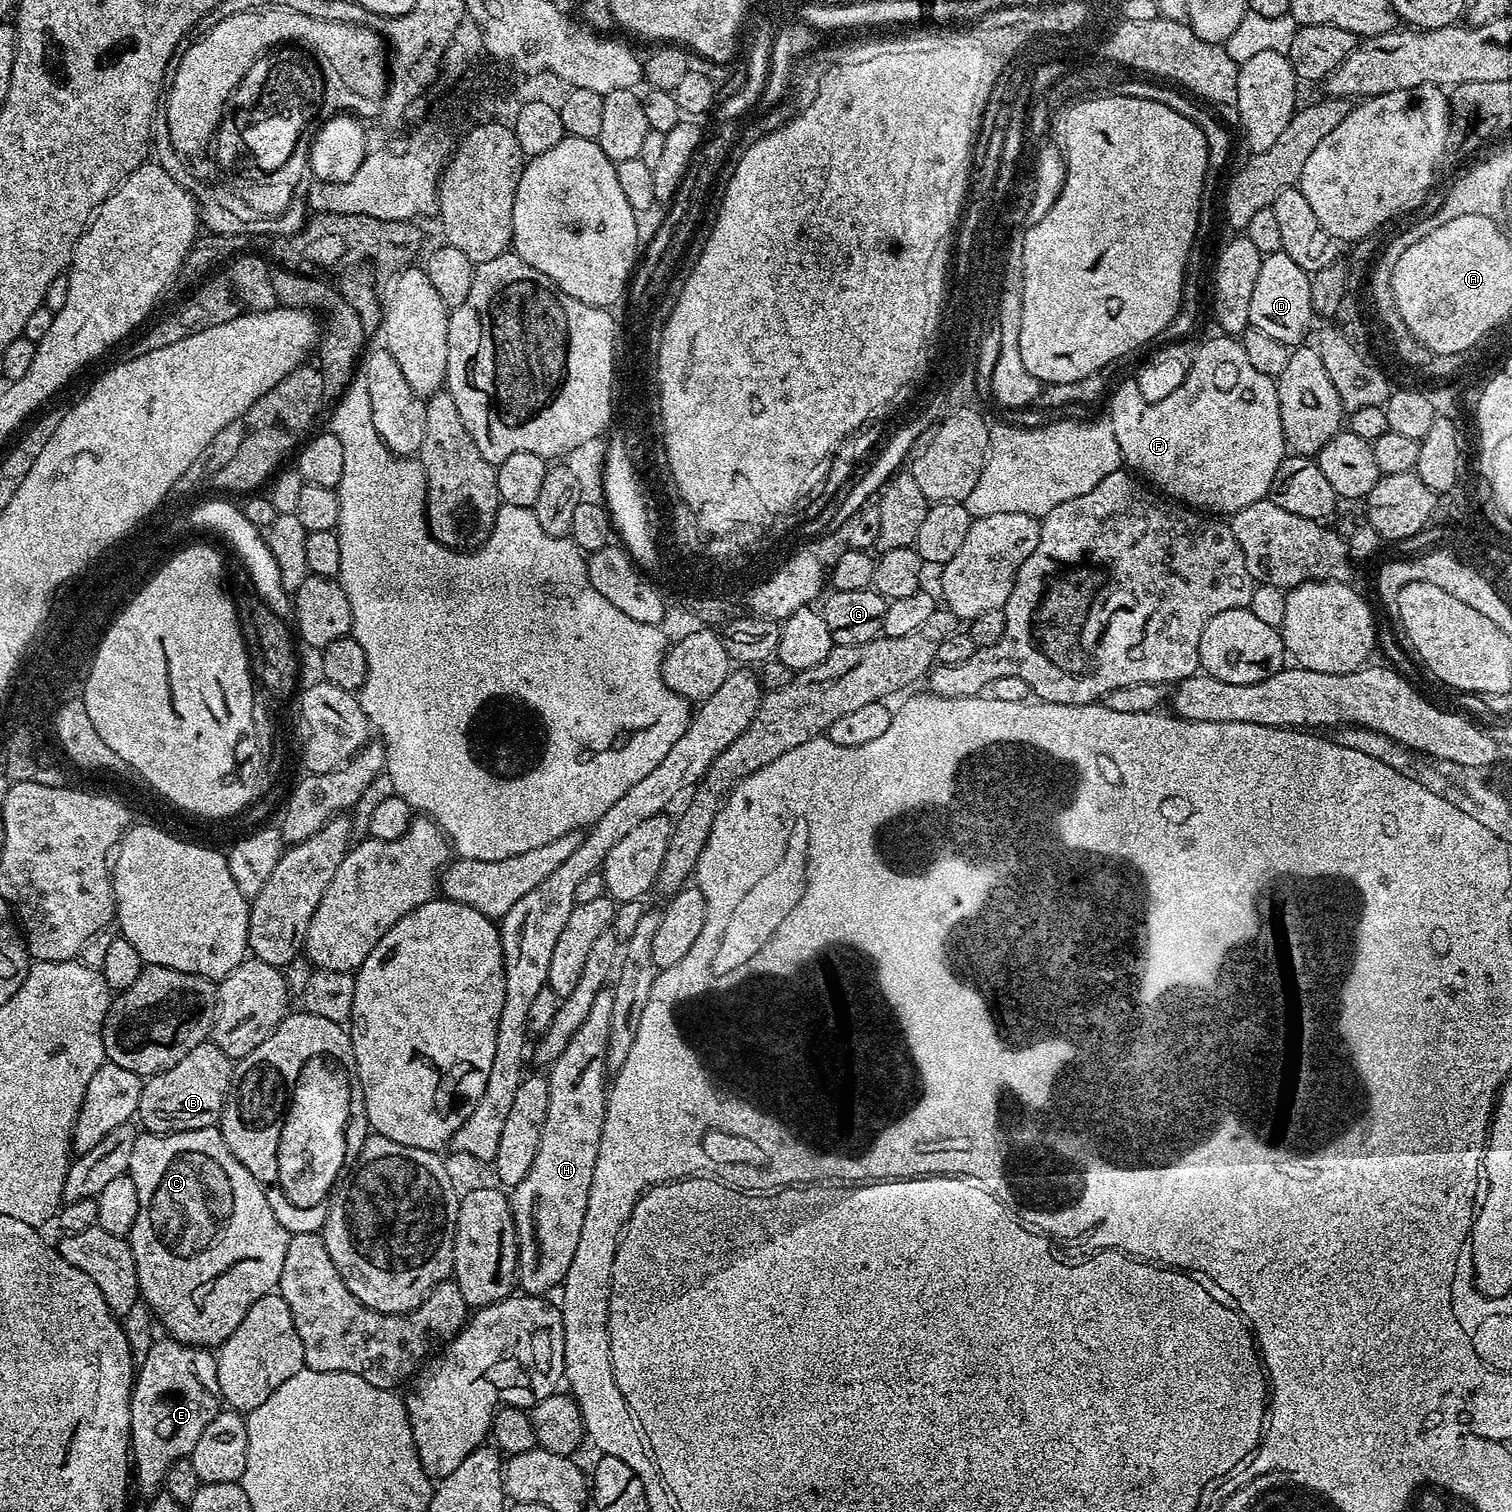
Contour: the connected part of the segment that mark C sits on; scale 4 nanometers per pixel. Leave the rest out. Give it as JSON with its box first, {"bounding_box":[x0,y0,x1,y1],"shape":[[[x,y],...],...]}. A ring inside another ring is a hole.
{"bounding_box":[126,1126,290,1349],"shape":[[[216,1126],[172,1132],[168,1136],[141,1131],[130,1154],[127,1175],[132,1177],[140,1202],[138,1218],[134,1218],[134,1226],[126,1239],[132,1245],[143,1303],[152,1309],[159,1327],[165,1328],[168,1331],[165,1333],[179,1344],[193,1344],[196,1348],[206,1349],[223,1344],[230,1334],[234,1334],[234,1330],[238,1330],[238,1322],[246,1318],[246,1310],[250,1310],[258,1298],[269,1295],[279,1285],[286,1262],[290,1234],[281,1226],[278,1218],[274,1218],[274,1210],[270,1210],[270,1202],[266,1202],[263,1186],[254,1178],[254,1174],[250,1174],[250,1170],[246,1170],[246,1166],[242,1166],[242,1162],[238,1162],[238,1158],[234,1158],[230,1146],[226,1146],[224,1135]],[[254,1258],[260,1258],[260,1272],[252,1272],[250,1266],[250,1280],[246,1280],[246,1302],[196,1302],[196,1292],[204,1294],[206,1302],[222,1276]]]}

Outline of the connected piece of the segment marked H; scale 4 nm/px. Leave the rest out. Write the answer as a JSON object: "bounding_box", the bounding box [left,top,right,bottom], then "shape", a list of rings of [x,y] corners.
{"bounding_box":[510,990,614,1294],"shape":[[[605,990],[598,994],[598,998],[594,998],[594,1006],[590,1006],[590,1014],[586,1014],[586,1022],[582,1022],[582,1026],[578,1026],[578,1030],[574,1034],[574,1038],[570,1038],[570,1043],[566,1045],[566,1050],[562,1050],[562,1054],[558,1054],[558,1058],[547,1069],[548,1089],[550,1090],[550,1106],[546,1114],[546,1122],[542,1126],[542,1138],[538,1142],[538,1154],[534,1154],[534,1166],[530,1166],[530,1174],[526,1174],[526,1178],[522,1178],[522,1182],[518,1182],[516,1187],[511,1189],[510,1199],[512,1202],[512,1217],[516,1223],[516,1234],[521,1241],[522,1251],[518,1256],[518,1284],[520,1284],[525,1293],[528,1294],[548,1294],[551,1288],[559,1289],[564,1283],[566,1274],[570,1270],[570,1262],[574,1262],[574,1250],[578,1250],[578,1237],[582,1234],[582,1222],[586,1218],[586,1206],[590,1198],[590,1186],[594,1178],[594,1166],[598,1162],[598,1146],[602,1138],[602,1126],[604,1125],[604,1110],[608,1107],[608,1088],[606,1080],[604,1084],[604,1075],[610,1072],[608,1067],[608,1059],[606,1058],[606,1050],[608,1049],[608,1039],[610,1038],[610,1013],[614,1011],[614,998],[611,991]]]}

